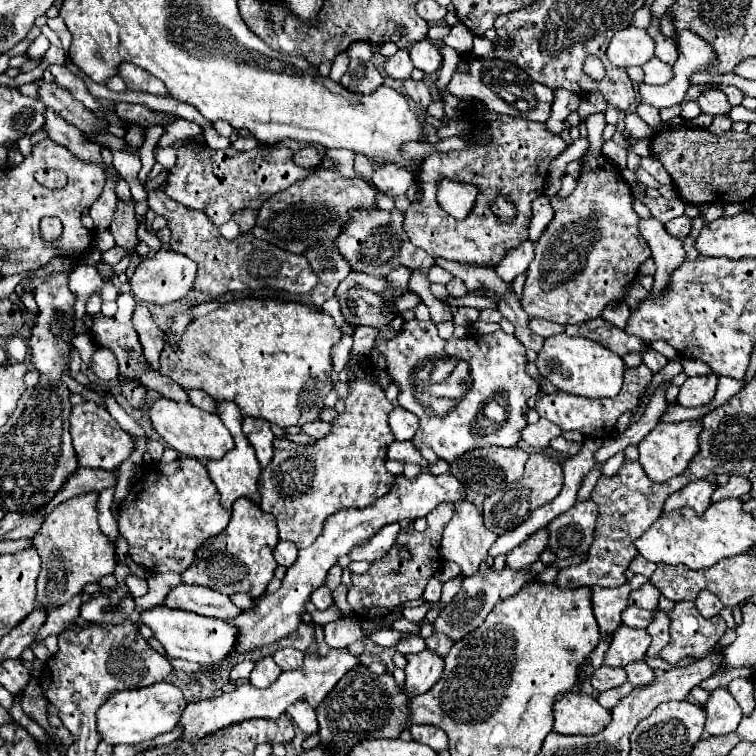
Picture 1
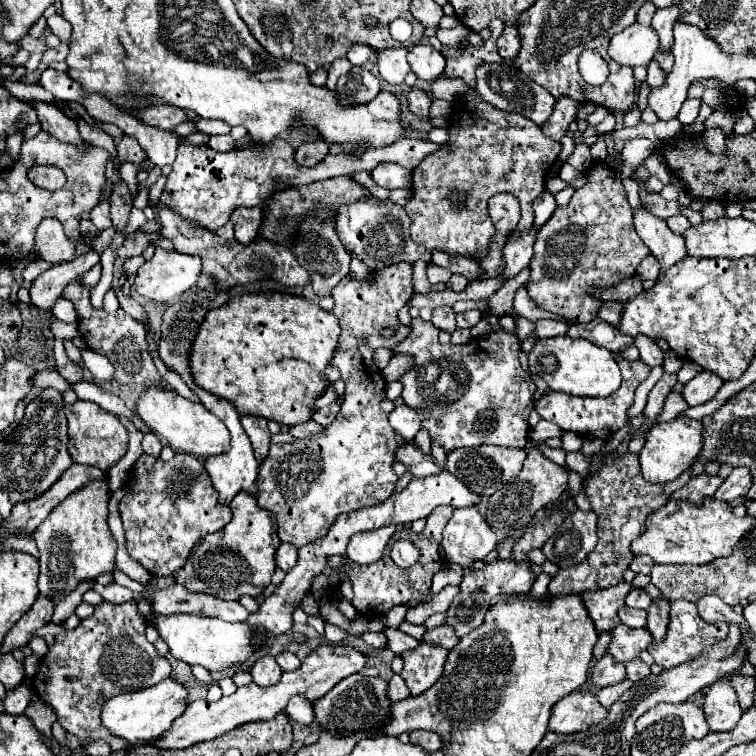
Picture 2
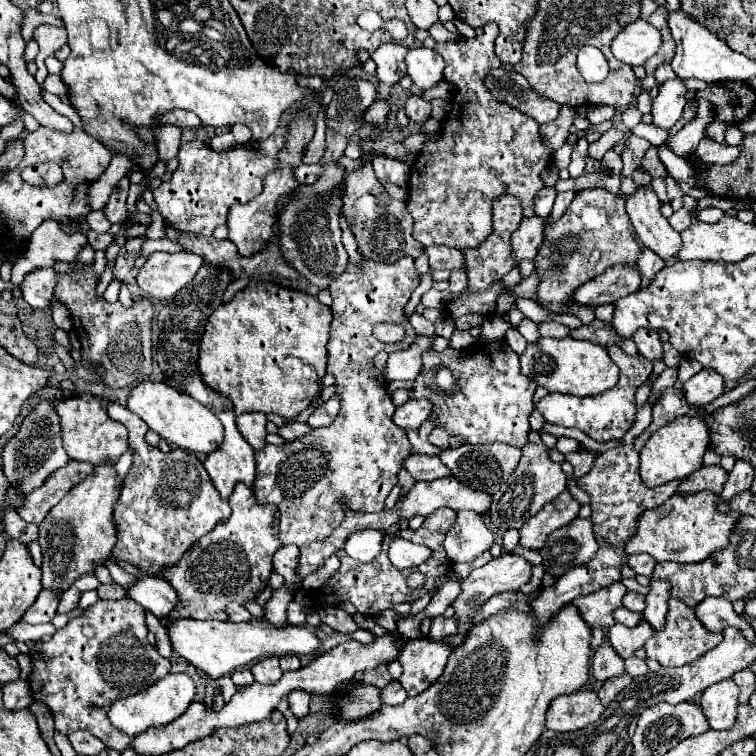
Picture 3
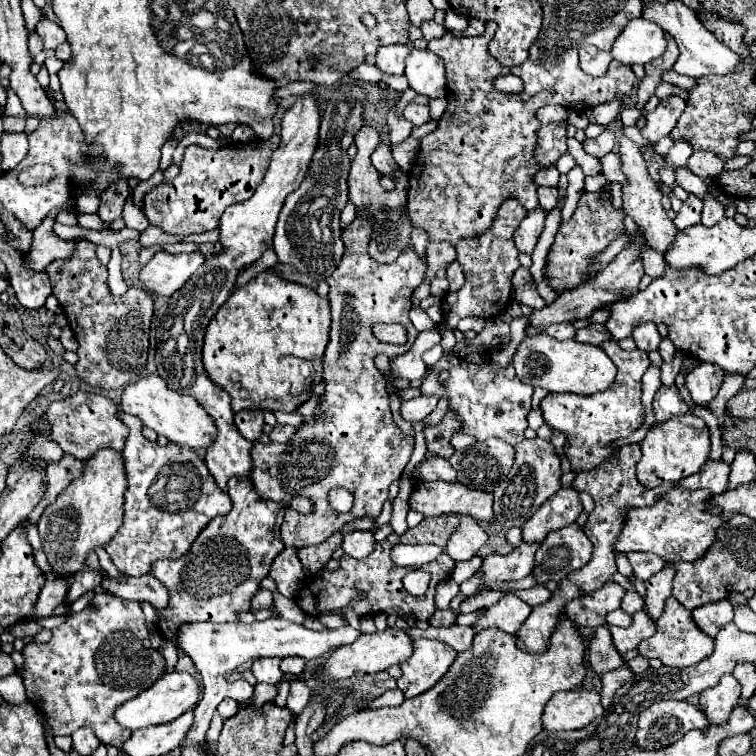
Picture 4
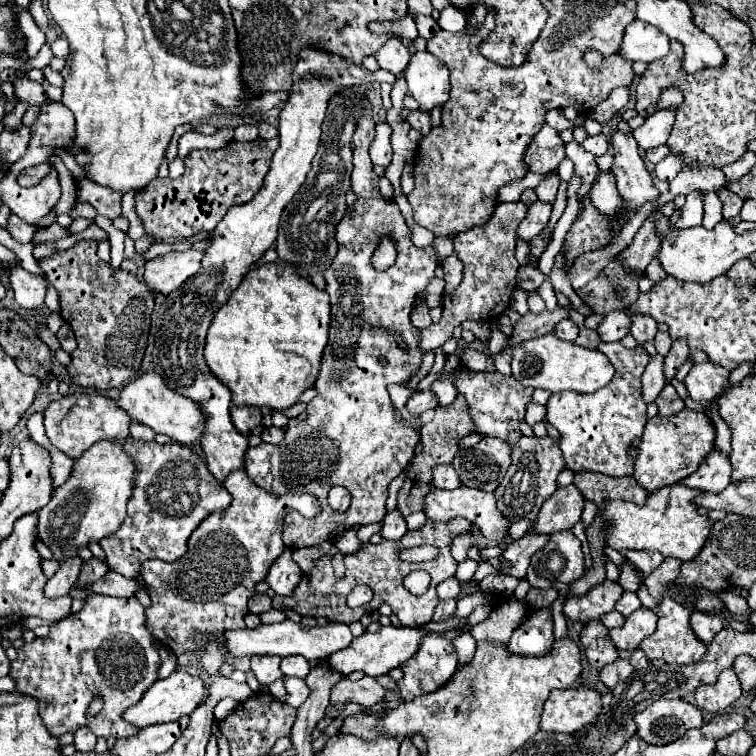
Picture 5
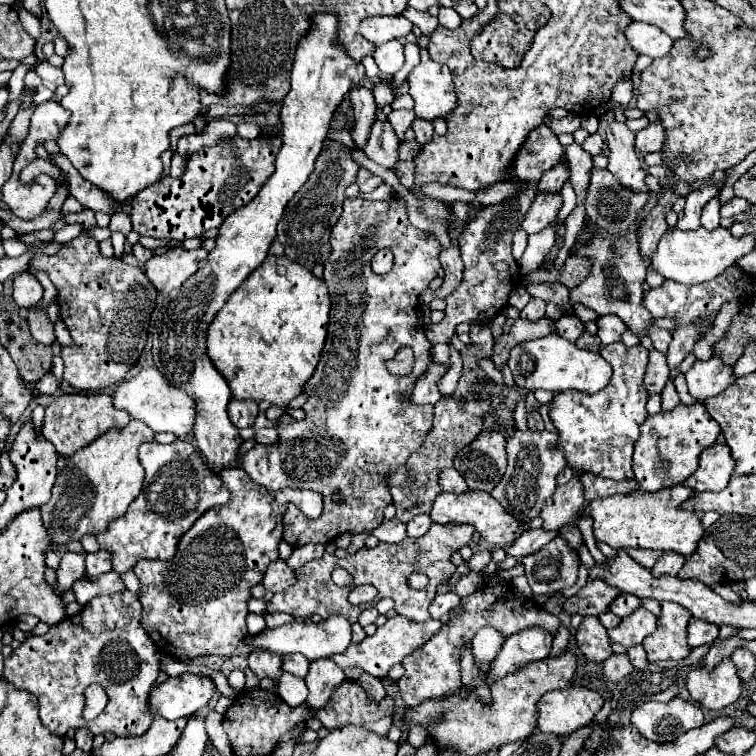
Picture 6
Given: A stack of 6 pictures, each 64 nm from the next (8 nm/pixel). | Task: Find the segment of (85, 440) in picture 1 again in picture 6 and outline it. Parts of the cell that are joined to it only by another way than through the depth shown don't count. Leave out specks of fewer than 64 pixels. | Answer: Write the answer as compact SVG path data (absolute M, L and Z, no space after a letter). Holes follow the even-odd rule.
M62 394L48 408L42 424L42 436L54 444L62 456L74 456L80 448L88 446L112 428L124 428L130 422L128 412L114 408L108 394Z

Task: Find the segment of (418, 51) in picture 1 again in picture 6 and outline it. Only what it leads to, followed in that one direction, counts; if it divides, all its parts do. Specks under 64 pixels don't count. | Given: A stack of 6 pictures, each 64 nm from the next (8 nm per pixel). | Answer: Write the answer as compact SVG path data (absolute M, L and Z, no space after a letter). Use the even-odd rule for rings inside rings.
M420 50L420 64L412 68L406 80L410 84L410 96L416 102L414 112L418 118L446 118L456 106L450 70L444 64L434 62L426 50Z

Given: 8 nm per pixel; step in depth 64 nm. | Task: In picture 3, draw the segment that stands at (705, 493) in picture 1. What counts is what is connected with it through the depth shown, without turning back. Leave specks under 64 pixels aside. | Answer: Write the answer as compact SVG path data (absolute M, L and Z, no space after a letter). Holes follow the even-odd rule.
M702 466L692 476L684 478L678 494L696 494L702 490L710 490L714 494L720 494L720 488L724 486L728 474L720 466Z

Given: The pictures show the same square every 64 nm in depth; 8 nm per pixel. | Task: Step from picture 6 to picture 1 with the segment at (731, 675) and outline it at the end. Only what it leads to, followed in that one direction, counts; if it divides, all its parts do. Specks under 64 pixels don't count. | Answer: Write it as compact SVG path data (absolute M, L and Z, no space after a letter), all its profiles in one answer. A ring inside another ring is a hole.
M718 688L710 694L708 702L704 704L706 710L706 732L710 736L726 736L732 734L740 720L742 712L736 700L732 700L732 694L726 692L726 688Z

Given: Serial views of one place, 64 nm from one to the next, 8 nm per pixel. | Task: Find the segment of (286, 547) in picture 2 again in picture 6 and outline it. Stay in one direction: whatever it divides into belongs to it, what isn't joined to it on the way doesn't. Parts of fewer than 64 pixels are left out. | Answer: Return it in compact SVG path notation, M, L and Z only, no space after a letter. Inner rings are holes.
M278 558L272 566L268 566L264 580L262 580L264 588L270 592L284 592L286 588L290 588L292 584L296 584L296 570L292 570L286 560Z

